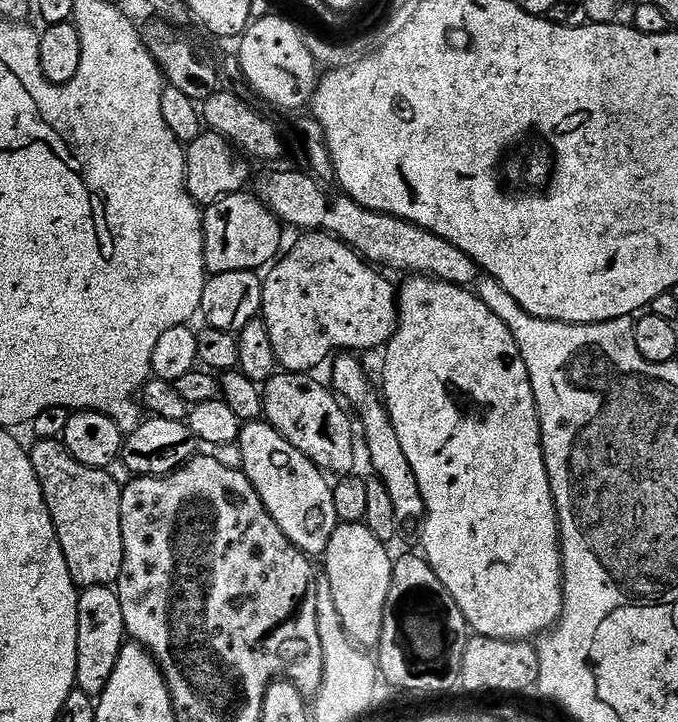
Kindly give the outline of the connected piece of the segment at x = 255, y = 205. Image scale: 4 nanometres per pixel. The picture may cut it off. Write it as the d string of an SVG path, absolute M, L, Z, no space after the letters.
M241 190L207 205L204 218L204 266L212 276L223 272L250 272L271 265L281 255L282 221L259 195Z

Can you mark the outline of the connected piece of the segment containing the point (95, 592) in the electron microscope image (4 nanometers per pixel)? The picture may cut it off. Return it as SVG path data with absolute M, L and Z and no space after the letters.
M94 586L80 592L78 602L78 670L76 685L87 696L99 698L114 674L120 651L126 643L126 629L122 618L122 602L115 587Z

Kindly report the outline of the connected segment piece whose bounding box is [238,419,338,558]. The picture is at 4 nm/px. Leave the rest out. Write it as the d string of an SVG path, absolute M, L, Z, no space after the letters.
M263 419L247 421L240 429L238 443L242 450L244 477L252 483L258 498L262 498L262 506L266 506L270 518L274 518L274 522L278 522L278 530L282 530L282 534L286 534L288 541L295 548L299 548L305 556L309 558L323 557L338 523L329 477L321 472L320 467L314 462L310 462L310 458L306 458L306 454L302 454L302 450L290 446L290 442L286 442L286 438L282 438L282 434L278 434L278 430L274 430L272 425Z

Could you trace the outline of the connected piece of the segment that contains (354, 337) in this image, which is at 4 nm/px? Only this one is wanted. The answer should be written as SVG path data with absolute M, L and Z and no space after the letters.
M315 230L305 231L301 236L304 237L267 269L268 277L265 275L262 280L264 289L260 310L266 330L269 331L277 365L285 372L312 374L324 359L327 361L341 350L359 350L364 353L371 348L383 349L388 339L396 333L397 285L392 285L383 276L383 271L370 266L355 248L338 237Z

